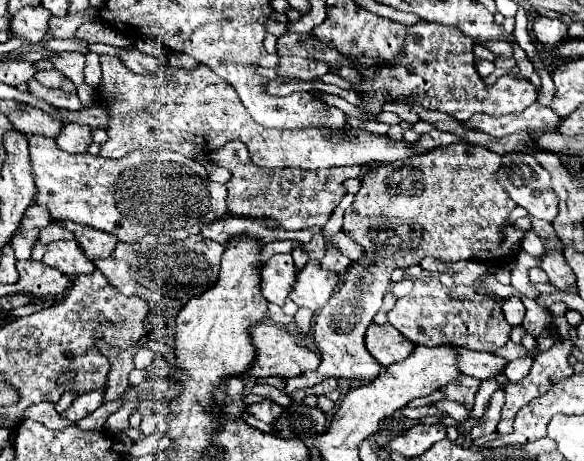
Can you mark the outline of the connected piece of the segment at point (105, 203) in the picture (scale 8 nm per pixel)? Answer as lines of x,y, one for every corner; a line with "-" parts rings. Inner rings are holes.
31,136
29,154
37,184
35,204
45,206
55,220
71,220
103,230
121,242
135,242
155,232
175,240
187,238
227,214
225,186
211,182
201,162
177,152
145,148
119,160
91,156
89,152
71,156
51,138

